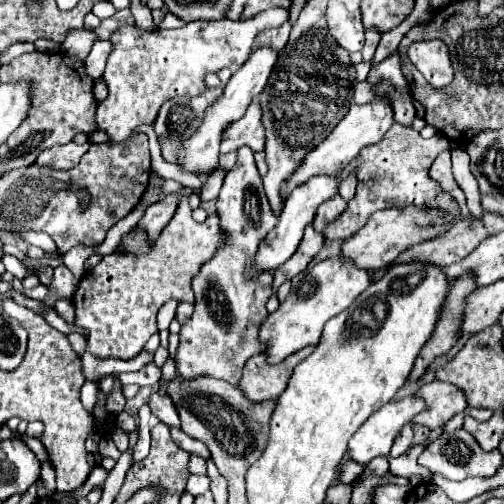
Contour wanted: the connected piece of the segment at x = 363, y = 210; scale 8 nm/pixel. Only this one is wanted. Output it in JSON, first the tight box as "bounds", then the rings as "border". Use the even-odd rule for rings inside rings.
{"bounds":[324,123,448,239],"border":[[[394,123],[388,135],[380,143],[360,151],[356,197],[354,201],[348,203],[344,215],[340,215],[340,219],[328,225],[328,231],[324,231],[324,239],[348,239],[360,227],[364,227],[370,215],[376,213],[378,209],[386,209],[394,205],[424,205],[428,199],[432,199],[432,195],[440,193],[442,189],[436,181],[430,179],[428,169],[432,161],[438,157],[442,145],[448,145],[446,137],[436,135],[424,141],[418,131]]]}

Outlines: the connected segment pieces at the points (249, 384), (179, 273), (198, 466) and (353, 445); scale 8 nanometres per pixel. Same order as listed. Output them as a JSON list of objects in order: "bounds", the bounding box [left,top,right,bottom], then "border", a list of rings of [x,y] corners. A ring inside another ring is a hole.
[{"bounds":[240,355,298,401],"border":[[[254,355],[248,359],[244,367],[244,375],[240,381],[240,389],[252,401],[266,401],[280,397],[288,387],[288,379],[292,377],[294,365],[298,363],[296,355],[280,361],[278,365],[268,363],[266,355]]]},{"bounds":[72,197,226,359],"border":[[[186,197],[180,199],[174,217],[164,227],[152,249],[146,247],[142,233],[132,231],[124,237],[122,247],[126,253],[104,255],[102,261],[82,277],[76,293],[72,295],[72,303],[76,307],[74,325],[88,331],[86,351],[100,359],[136,357],[152,333],[158,331],[156,313],[164,303],[170,299],[190,305],[196,303],[192,277],[208,259],[212,259],[212,255],[216,255],[216,251],[224,245],[224,239],[226,233],[220,229],[218,213],[208,215],[204,223],[196,223]]]},{"bounds":[189,454,207,475],"border":[[[191,454],[189,469],[192,474],[206,475],[207,473],[206,461],[198,455]]]},{"bounds":[348,395,424,463],"border":[[[410,395],[400,401],[390,401],[384,407],[380,407],[364,423],[364,427],[360,427],[360,431],[352,435],[348,443],[350,459],[358,463],[368,463],[378,455],[388,455],[402,427],[412,423],[412,419],[422,409],[424,409],[424,399],[418,395]]]}]

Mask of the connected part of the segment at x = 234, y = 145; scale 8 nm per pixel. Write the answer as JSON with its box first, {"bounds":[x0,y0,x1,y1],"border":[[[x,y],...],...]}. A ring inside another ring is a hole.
{"bounds":[220,99,265,153],"border":[[[254,99],[250,107],[246,109],[244,117],[238,121],[232,121],[226,131],[222,131],[220,141],[220,153],[232,153],[238,151],[242,145],[250,145],[256,153],[264,151],[265,129],[260,121],[260,103]]]}

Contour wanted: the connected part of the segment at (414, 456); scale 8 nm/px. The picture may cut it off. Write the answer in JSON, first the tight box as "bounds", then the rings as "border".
{"bounds":[386,443,431,483],"border":[[[424,443],[414,445],[406,455],[402,457],[386,457],[390,463],[390,471],[396,476],[409,478],[411,476],[418,476],[423,483],[430,482],[431,472],[427,468],[418,465],[418,455],[426,449]]]}

